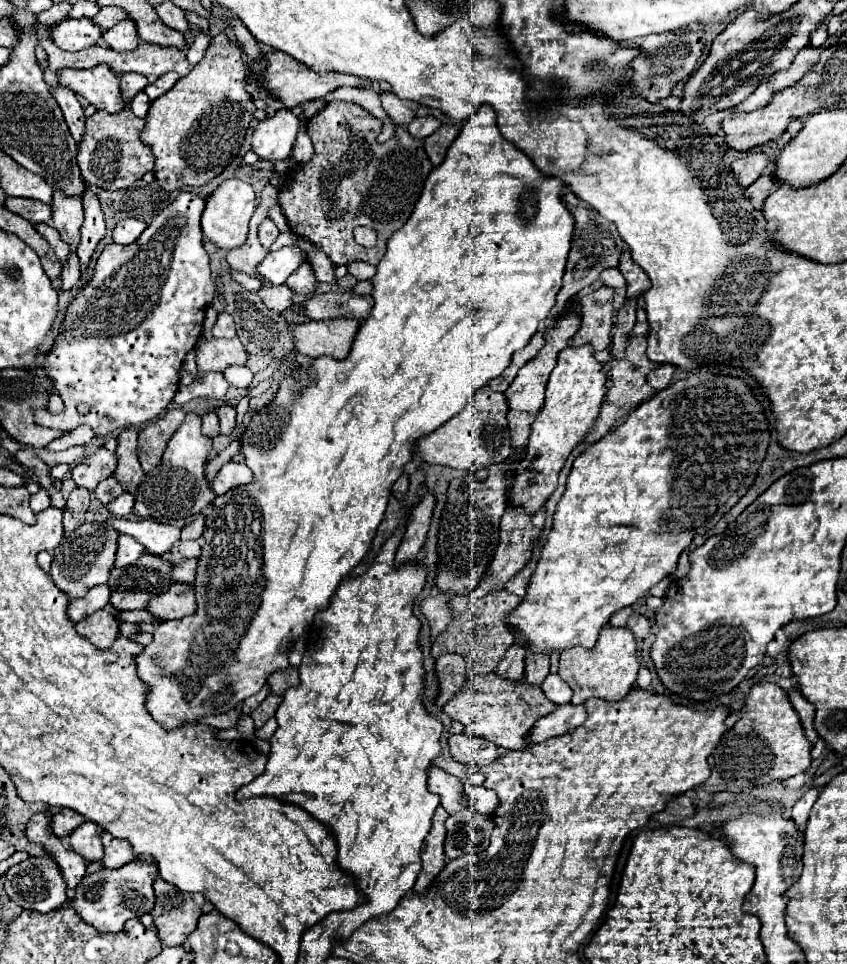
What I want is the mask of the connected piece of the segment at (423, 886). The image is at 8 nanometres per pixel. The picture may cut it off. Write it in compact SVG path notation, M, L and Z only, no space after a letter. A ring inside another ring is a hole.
M444 807L436 809L432 829L428 833L428 839L424 841L422 849L422 871L414 883L414 893L426 893L428 885L434 881L434 877L444 869L446 865L446 853L444 853L444 821L448 819L448 811Z

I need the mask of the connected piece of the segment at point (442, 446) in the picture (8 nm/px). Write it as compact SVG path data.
M482 387L474 393L474 397L456 417L452 417L446 425L438 427L434 433L422 437L416 443L416 451L422 455L426 463L438 463L464 471L480 471L494 463L502 463L514 453L510 443L506 413L508 413L508 403L504 393L496 393Z

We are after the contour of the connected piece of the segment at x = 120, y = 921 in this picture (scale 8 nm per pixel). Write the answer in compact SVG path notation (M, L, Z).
M136 859L118 869L100 869L92 875L86 875L72 897L74 909L78 915L90 923L100 933L118 933L124 929L124 923L132 917L142 917L154 907L154 889L152 883L158 877L158 867L154 861Z

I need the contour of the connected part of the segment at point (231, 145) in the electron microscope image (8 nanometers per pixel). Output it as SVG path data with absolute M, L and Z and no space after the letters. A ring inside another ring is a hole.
M220 33L210 41L204 59L186 77L178 79L178 83L168 93L152 101L148 117L144 119L146 127L142 131L142 143L148 145L156 157L154 177L164 191L172 193L188 187L204 187L210 179L218 177L238 155L248 125L252 121L252 111L256 109L244 81L246 65L242 59L242 49L236 43L228 41L224 33Z

